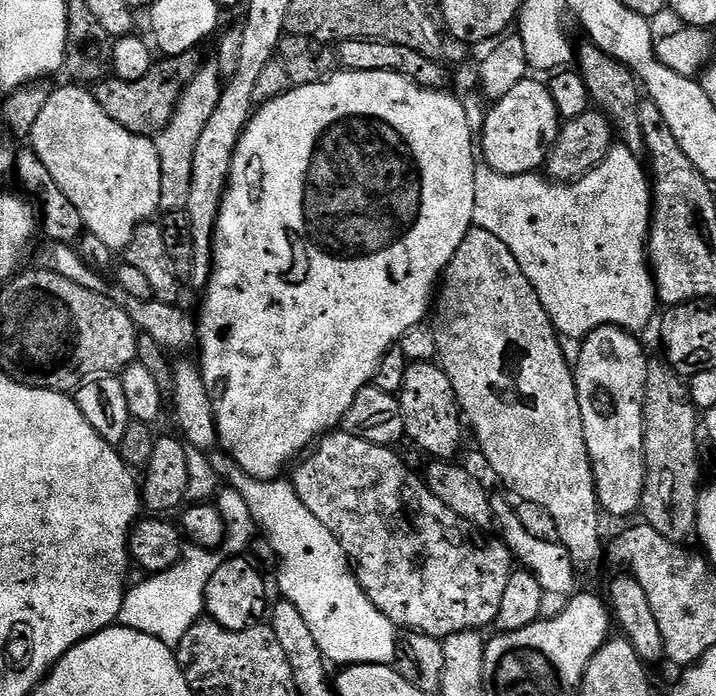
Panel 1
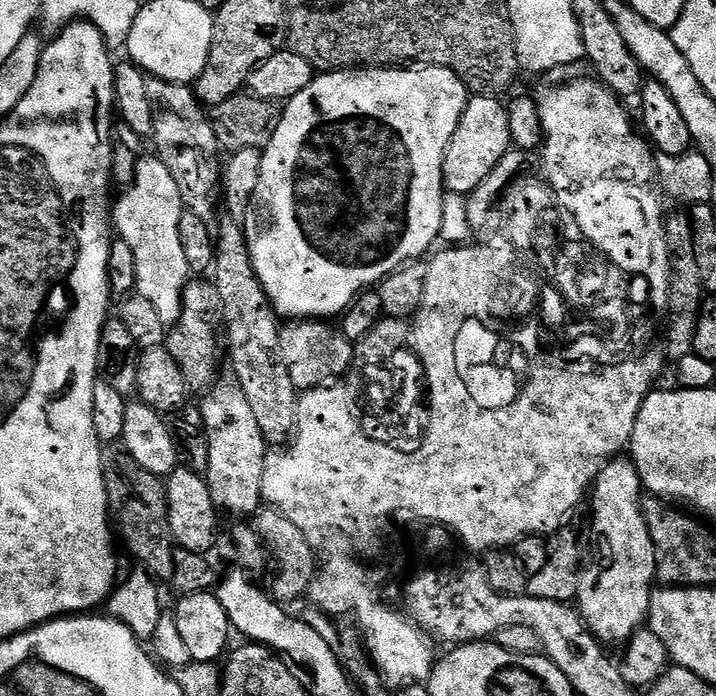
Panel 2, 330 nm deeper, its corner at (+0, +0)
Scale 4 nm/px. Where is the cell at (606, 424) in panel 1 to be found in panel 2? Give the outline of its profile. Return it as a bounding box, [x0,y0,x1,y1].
[578,458,658,645]

